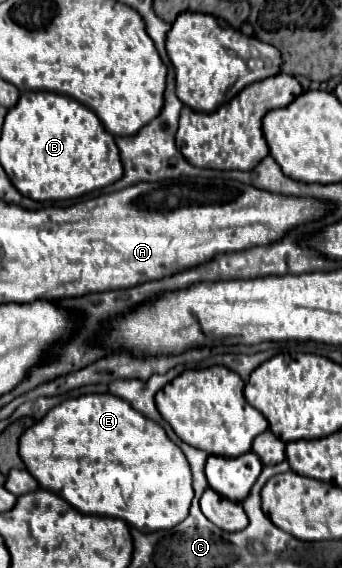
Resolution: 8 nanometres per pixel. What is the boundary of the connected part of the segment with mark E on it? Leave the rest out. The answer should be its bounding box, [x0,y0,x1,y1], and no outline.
[20,394,194,532]

